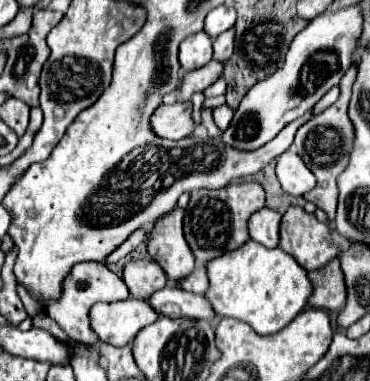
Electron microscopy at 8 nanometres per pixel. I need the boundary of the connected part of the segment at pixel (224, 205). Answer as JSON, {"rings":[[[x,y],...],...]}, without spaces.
{"rings":[[[232,183],[222,189],[198,189],[192,193],[184,217],[184,235],[198,265],[234,251],[250,239],[248,217],[264,207],[264,189],[258,183]]]}

